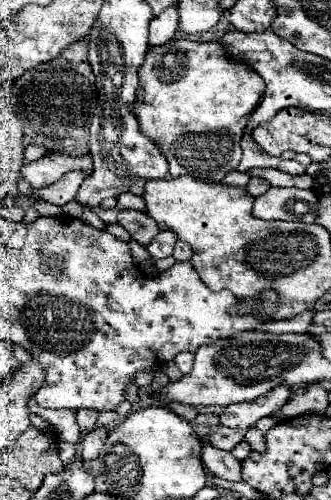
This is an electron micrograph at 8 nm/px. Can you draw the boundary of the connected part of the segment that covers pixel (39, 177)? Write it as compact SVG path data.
M48 154L42 156L30 164L24 164L22 176L26 182L30 182L32 188L46 188L52 186L60 176L72 168L90 168L90 156L60 156L60 154Z

